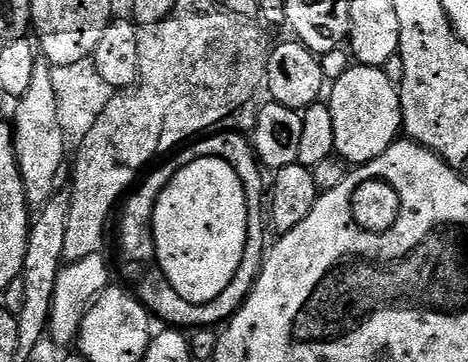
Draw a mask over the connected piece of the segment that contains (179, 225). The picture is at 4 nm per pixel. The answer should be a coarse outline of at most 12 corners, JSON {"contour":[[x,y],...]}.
{"contour":[[204,157],[152,203],[157,270],[217,304],[248,241],[244,185]]}

